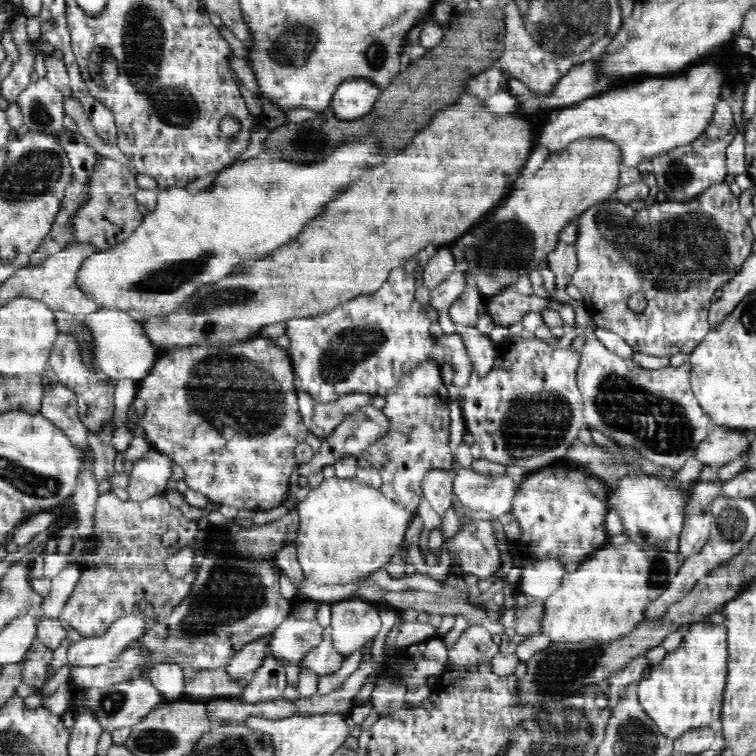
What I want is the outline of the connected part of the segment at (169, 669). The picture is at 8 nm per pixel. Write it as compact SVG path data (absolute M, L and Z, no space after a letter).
M174 660L153 664L146 669L146 672L154 685L166 693L168 700L181 700L182 688L184 686L184 669Z

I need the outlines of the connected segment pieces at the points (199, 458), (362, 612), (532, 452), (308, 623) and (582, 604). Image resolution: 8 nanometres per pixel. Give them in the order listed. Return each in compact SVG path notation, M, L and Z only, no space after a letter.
M254 336L234 346L220 343L202 343L200 346L180 345L168 356L160 356L153 364L150 374L141 379L137 396L144 399L146 411L139 418L138 424L143 426L152 448L170 455L176 464L182 466L189 488L201 492L210 502L236 506L238 510L248 509L254 512L276 508L284 505L289 496L290 476L297 464L294 458L294 448L300 442L305 442L307 433L307 426L302 422L301 414L297 409L293 382L293 367L287 352L266 336Z
M352 594L349 598L332 602L331 623L333 645L335 650L349 656L378 636L382 630L382 620L378 605L366 596Z
M526 329L516 332L514 336L509 335L507 338L505 337L502 342L498 344L493 343L493 351L492 366L484 374L480 374L480 371L472 365L469 370L468 378L464 383L461 385L453 383L452 381L445 383L448 396L450 400L454 400L459 404L461 416L464 417L465 429L470 432L470 434L474 436L473 439L478 442L478 446L481 448L482 452L481 458L506 466L510 466L510 464L523 466L526 467L530 473L542 470L544 467L548 466L548 464L552 464L554 460L568 453L568 450L578 441L580 430L582 430L582 428L587 428L583 411L582 391L580 391L580 387L578 386L578 368L580 368L580 364L582 364L582 351L578 350L574 344L569 344L566 348L560 348L560 346L550 344L550 342L544 341L544 339L538 337L535 331Z
M290 616L272 632L272 647L275 657L297 663L311 648L322 644L324 628L318 618Z
M628 540L624 544L609 545L596 549L588 554L586 560L577 564L574 572L564 574L562 587L554 592L546 601L546 612L542 620L543 635L552 643L576 643L585 640L610 642L631 630L639 624L640 617L649 602L660 597L670 582L677 576L684 564L685 555L680 552L671 552L658 546L638 546Z

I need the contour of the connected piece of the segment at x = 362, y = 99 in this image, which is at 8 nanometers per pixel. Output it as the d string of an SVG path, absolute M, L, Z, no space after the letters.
M350 79L335 88L329 110L336 119L351 121L372 111L382 88L368 79Z

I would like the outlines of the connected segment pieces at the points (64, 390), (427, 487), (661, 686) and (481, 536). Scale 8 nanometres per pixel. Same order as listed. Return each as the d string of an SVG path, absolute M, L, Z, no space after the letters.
M48 379L45 382L41 414L56 423L56 426L62 427L80 445L87 443L87 427L79 417L76 391L60 382L53 383Z
M444 467L428 469L422 482L423 495L438 514L440 522L446 522L452 500L453 482Z
M700 620L690 624L688 632L681 638L676 650L671 654L666 654L659 665L650 666L646 680L640 682L640 686L638 686L638 694L646 713L656 721L656 725L664 736L674 740L687 730L710 728L714 722L722 721L728 664L727 628L722 623L705 623Z
M478 521L464 530L460 530L448 543L450 555L456 555L456 565L452 566L457 569L461 575L474 574L479 580L486 580L499 568L500 551L496 548L496 538L493 526L490 521Z

